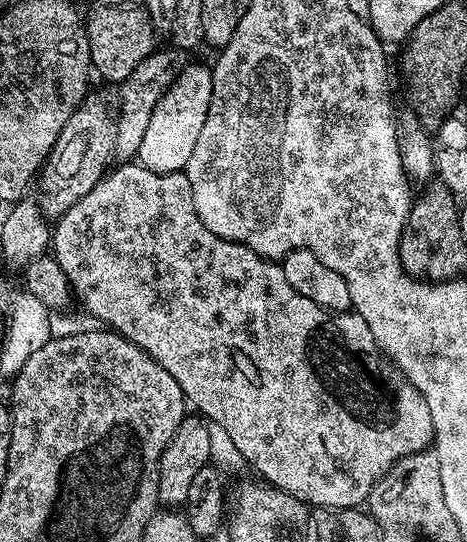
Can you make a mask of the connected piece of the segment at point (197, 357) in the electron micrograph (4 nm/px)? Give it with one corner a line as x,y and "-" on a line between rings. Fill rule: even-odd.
123,162
115,167
97,182
97,186
93,186
93,190
89,190
89,194
85,194
85,198
81,198
81,202
77,202
77,206
69,206
62,218
54,221
50,255
55,257
57,266
65,274
74,299
87,307
88,314
96,316
103,323
100,325
118,332
130,344
136,344
161,366
165,366
165,370
177,378
177,386
181,386
184,401
190,407
192,404
196,408
192,409
200,417
220,425
230,435
244,461
248,465
252,464
263,475
260,477
266,483
315,508
359,508
373,486
383,479
398,460
432,447
435,431
425,398
379,351
365,318
361,318
354,310
329,312
317,306
317,302
297,294
297,290
285,282
282,263
266,260
245,245
229,242
209,231
201,218
197,218
197,210
193,206
193,186
189,186
186,171
161,174
151,172
138,162

